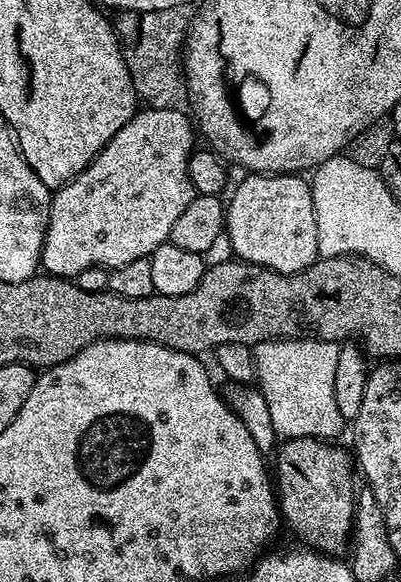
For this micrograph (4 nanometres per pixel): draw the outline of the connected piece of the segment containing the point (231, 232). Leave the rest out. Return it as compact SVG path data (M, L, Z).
M249 173L228 194L223 233L229 237L232 256L238 261L261 265L277 273L308 269L319 257L310 182L301 175Z

